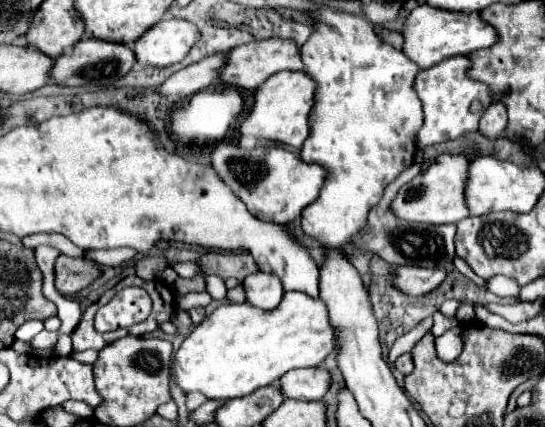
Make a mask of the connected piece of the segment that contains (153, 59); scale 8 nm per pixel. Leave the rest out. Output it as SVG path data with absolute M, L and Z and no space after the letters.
M163 19L153 25L141 39L135 41L133 49L139 63L151 67L167 67L183 61L189 49L199 39L199 29L183 19Z

